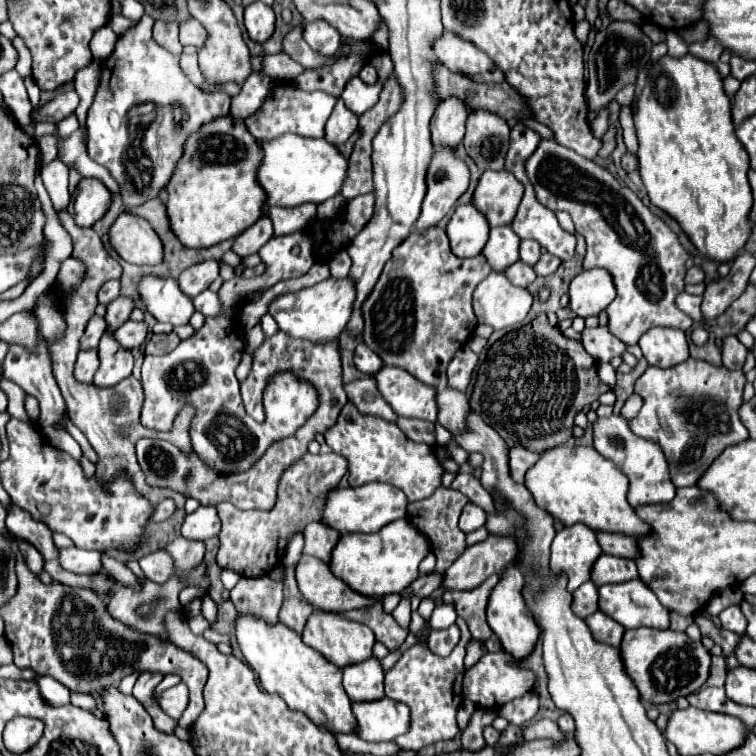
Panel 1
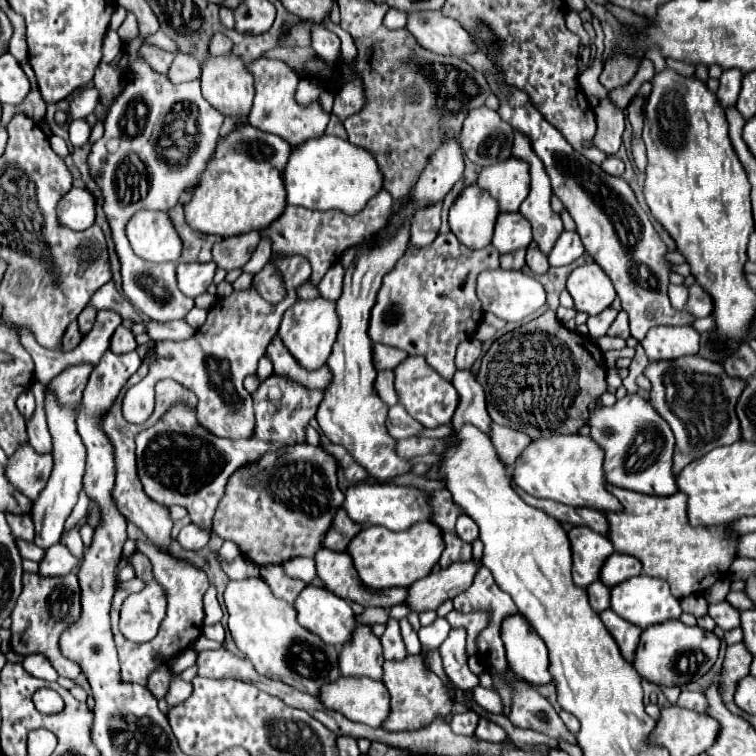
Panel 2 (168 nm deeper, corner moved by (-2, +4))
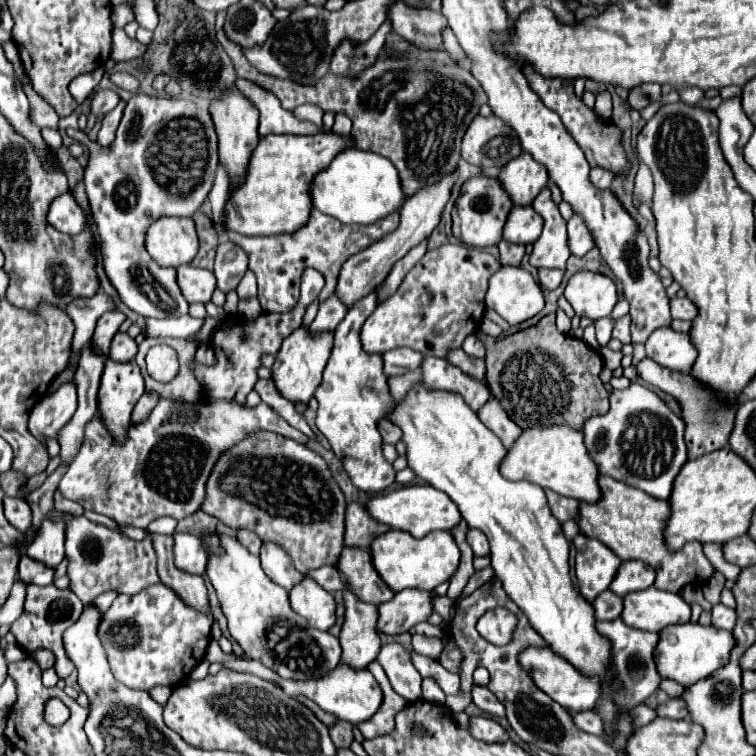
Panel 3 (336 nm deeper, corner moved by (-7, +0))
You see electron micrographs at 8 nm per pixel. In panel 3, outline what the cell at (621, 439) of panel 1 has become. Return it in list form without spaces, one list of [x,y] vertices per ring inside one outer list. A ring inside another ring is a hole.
[[[632,383],[624,391],[612,391],[610,411],[584,423],[586,447],[602,475],[620,479],[656,499],[672,495],[672,481],[686,463],[684,421],[648,387]]]

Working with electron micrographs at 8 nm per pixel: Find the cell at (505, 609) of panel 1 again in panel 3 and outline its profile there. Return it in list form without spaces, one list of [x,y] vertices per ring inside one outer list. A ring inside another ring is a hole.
[[[548,647],[522,649],[520,651],[520,667],[528,675],[532,675],[532,681],[538,689],[542,689],[548,697],[552,697],[556,703],[560,703],[564,709],[568,709],[572,713],[592,709],[596,699],[600,697],[600,683],[596,681],[596,677],[584,677],[566,659],[562,659]]]

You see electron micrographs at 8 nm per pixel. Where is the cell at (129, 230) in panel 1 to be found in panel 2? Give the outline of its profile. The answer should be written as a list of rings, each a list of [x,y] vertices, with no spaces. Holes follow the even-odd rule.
[[[139,211],[127,223],[127,237],[133,251],[147,261],[177,263],[183,243],[165,211]]]

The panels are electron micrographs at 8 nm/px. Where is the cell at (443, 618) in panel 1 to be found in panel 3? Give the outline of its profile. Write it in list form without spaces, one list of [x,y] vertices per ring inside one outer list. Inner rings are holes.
[[[426,677],[426,679],[422,681],[422,699],[432,701],[432,703],[436,703],[436,705],[444,705],[446,695],[444,695],[444,691],[440,689],[440,685],[436,683],[434,677]]]

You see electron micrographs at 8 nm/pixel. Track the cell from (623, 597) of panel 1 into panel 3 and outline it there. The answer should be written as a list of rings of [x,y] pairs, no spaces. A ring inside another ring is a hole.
[[[648,587],[624,597],[622,621],[634,629],[658,633],[666,625],[688,623],[690,605],[676,593]]]

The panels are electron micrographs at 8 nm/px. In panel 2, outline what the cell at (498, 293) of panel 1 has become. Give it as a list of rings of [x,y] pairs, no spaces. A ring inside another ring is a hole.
[[[505,269],[483,271],[477,279],[477,295],[485,311],[491,311],[507,322],[519,322],[527,315],[535,313],[545,303],[545,289],[535,277],[529,277],[521,271],[505,271]]]

